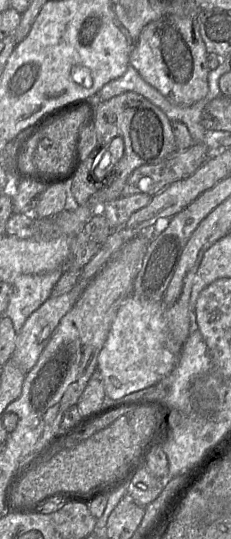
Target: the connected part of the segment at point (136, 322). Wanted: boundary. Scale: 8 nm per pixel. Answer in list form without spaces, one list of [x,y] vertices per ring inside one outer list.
[[[129,295],[119,307],[97,358],[106,397],[119,400],[154,385],[174,370],[178,356],[166,347],[167,321],[162,301]]]

